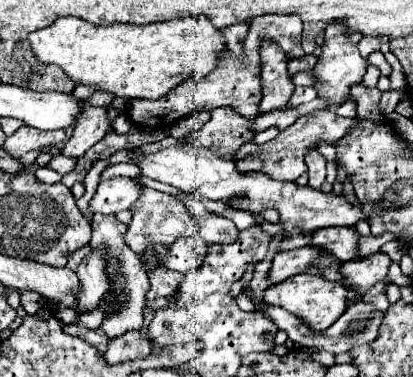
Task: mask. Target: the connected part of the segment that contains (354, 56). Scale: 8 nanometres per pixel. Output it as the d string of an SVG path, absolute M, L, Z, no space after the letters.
M332 22L326 26L326 32L324 32L324 46L322 46L322 56L318 58L318 64L314 68L314 76L316 76L316 90L318 90L318 96L320 98L326 98L330 102L334 102L336 106L340 106L344 102L344 98L348 96L350 88L354 84L360 84L362 82L362 76L368 68L368 62L360 56L358 52L358 46L350 40L350 30L338 22Z

